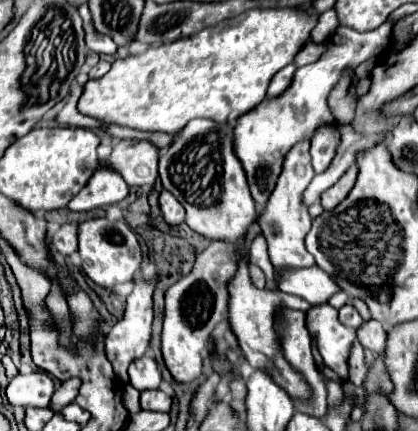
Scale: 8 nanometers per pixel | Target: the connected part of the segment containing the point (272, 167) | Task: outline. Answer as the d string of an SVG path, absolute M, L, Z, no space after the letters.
M390 21L368 33L358 33L350 27L338 27L334 35L326 41L324 55L316 63L296 69L290 87L282 95L272 99L266 97L262 103L258 103L258 107L254 107L254 111L248 111L236 121L234 153L238 155L246 171L250 193L256 203L264 205L270 193L274 191L274 185L282 171L284 157L290 151L290 147L294 147L294 143L310 139L312 133L316 133L316 129L324 125L336 125L336 119L328 107L330 91L336 87L346 69L354 71L360 63L368 61L372 55L382 53L386 45L390 45L390 35L392 35Z

